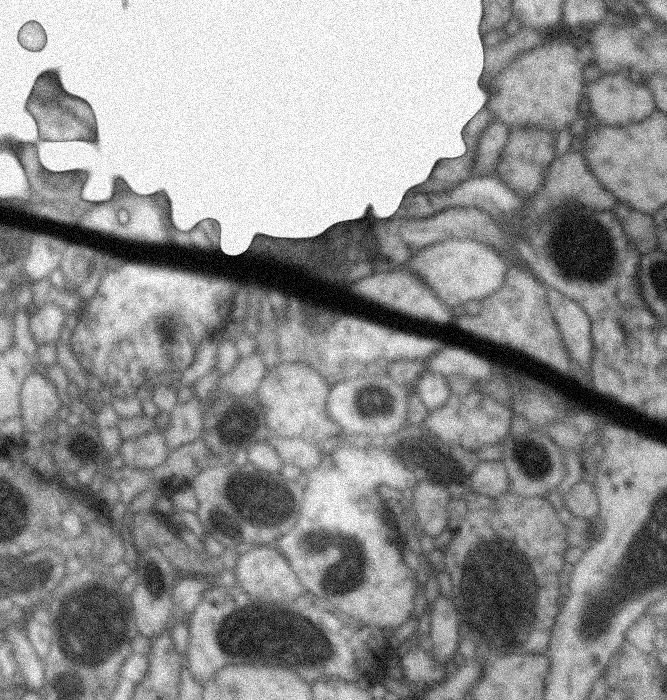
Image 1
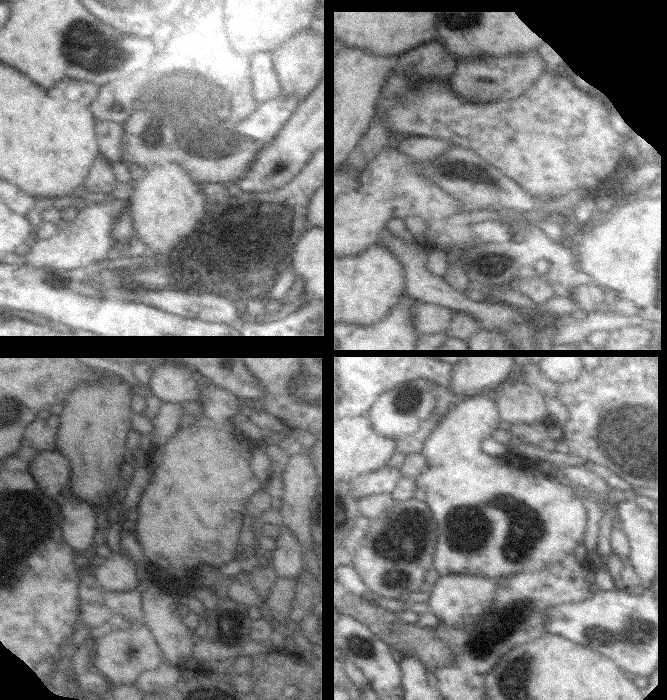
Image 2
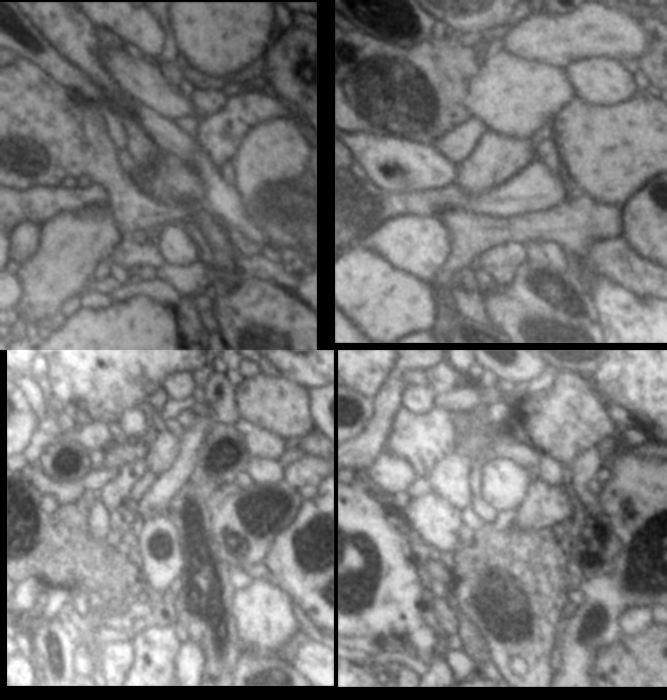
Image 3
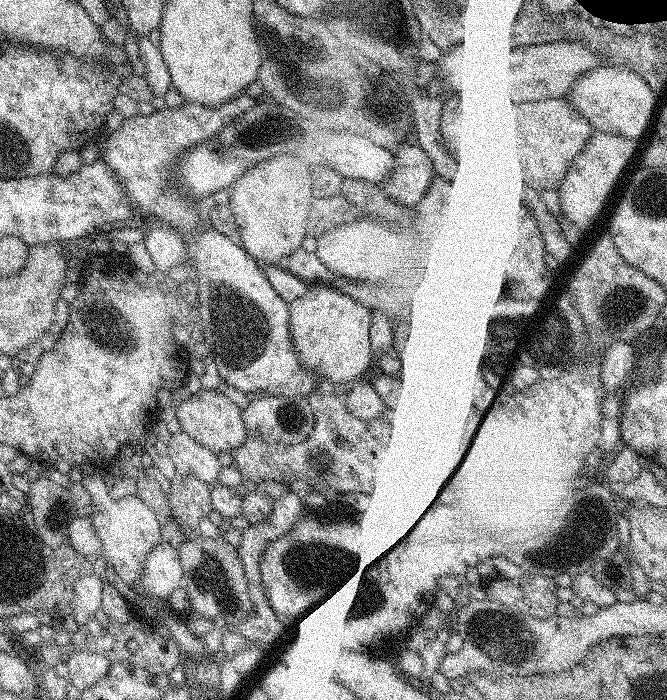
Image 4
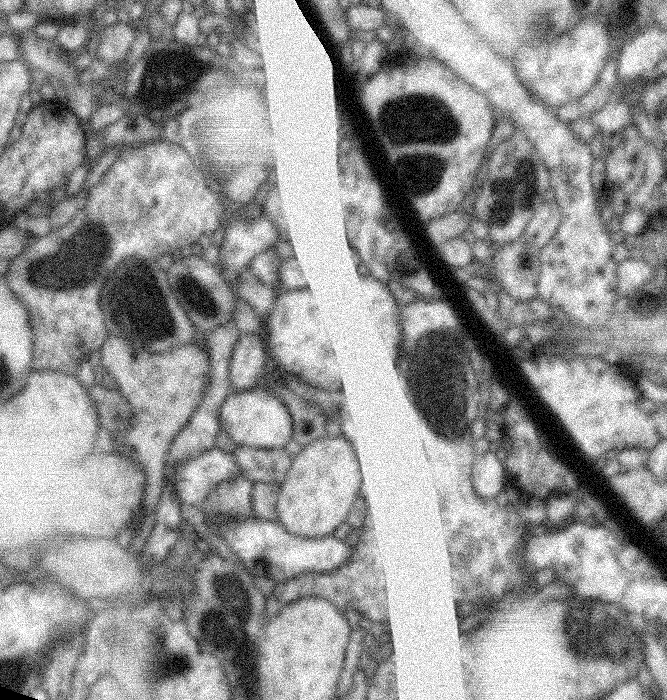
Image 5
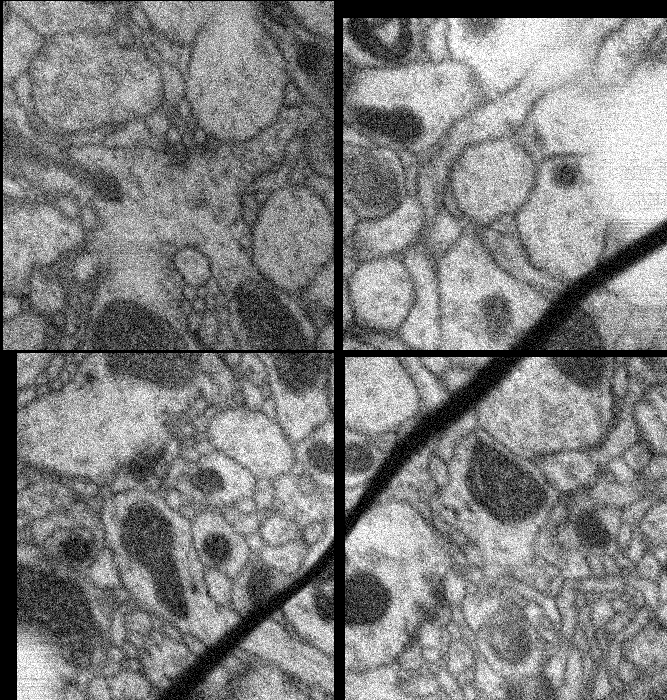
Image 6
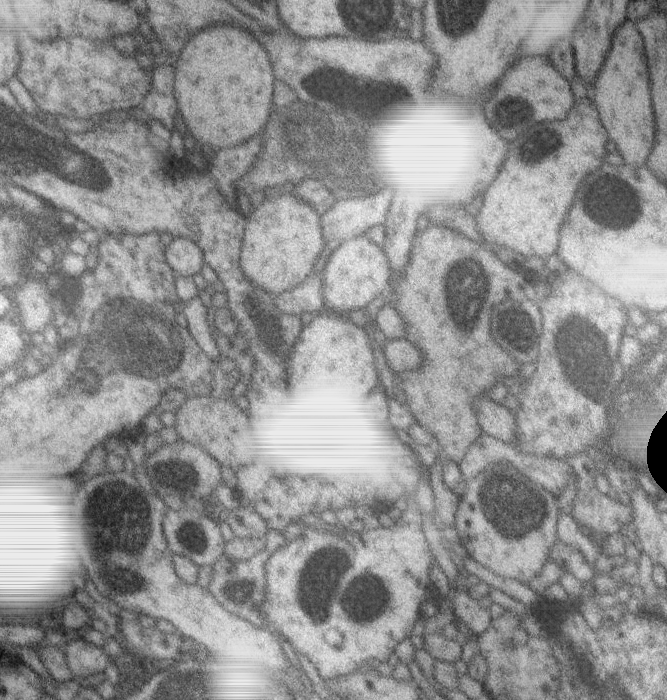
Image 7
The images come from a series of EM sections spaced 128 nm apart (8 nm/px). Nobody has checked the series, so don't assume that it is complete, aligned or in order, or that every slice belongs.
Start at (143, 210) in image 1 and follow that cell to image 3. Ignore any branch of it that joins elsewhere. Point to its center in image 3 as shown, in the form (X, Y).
(71, 245)

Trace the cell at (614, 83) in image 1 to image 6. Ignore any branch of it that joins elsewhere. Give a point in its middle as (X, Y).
(567, 121)

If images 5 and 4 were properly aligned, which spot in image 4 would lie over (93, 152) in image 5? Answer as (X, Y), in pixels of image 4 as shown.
(630, 442)

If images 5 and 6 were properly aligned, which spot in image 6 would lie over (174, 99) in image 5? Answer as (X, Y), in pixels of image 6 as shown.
(564, 509)

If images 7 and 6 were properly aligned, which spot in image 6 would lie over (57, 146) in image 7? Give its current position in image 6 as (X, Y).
(65, 153)

